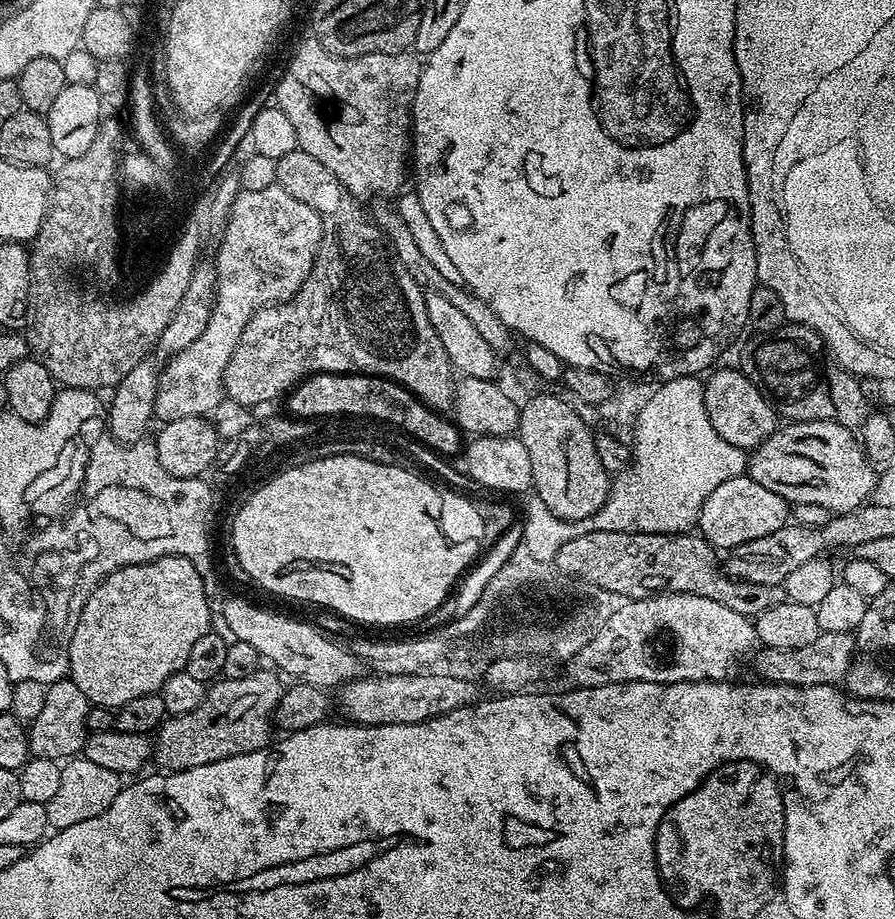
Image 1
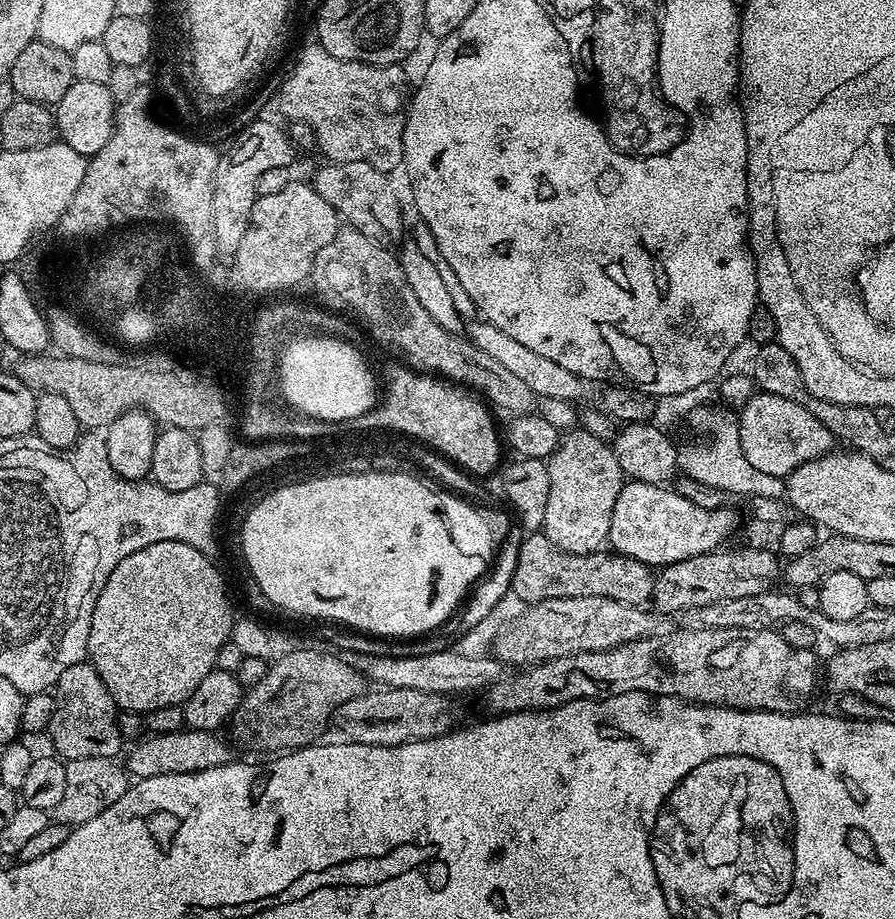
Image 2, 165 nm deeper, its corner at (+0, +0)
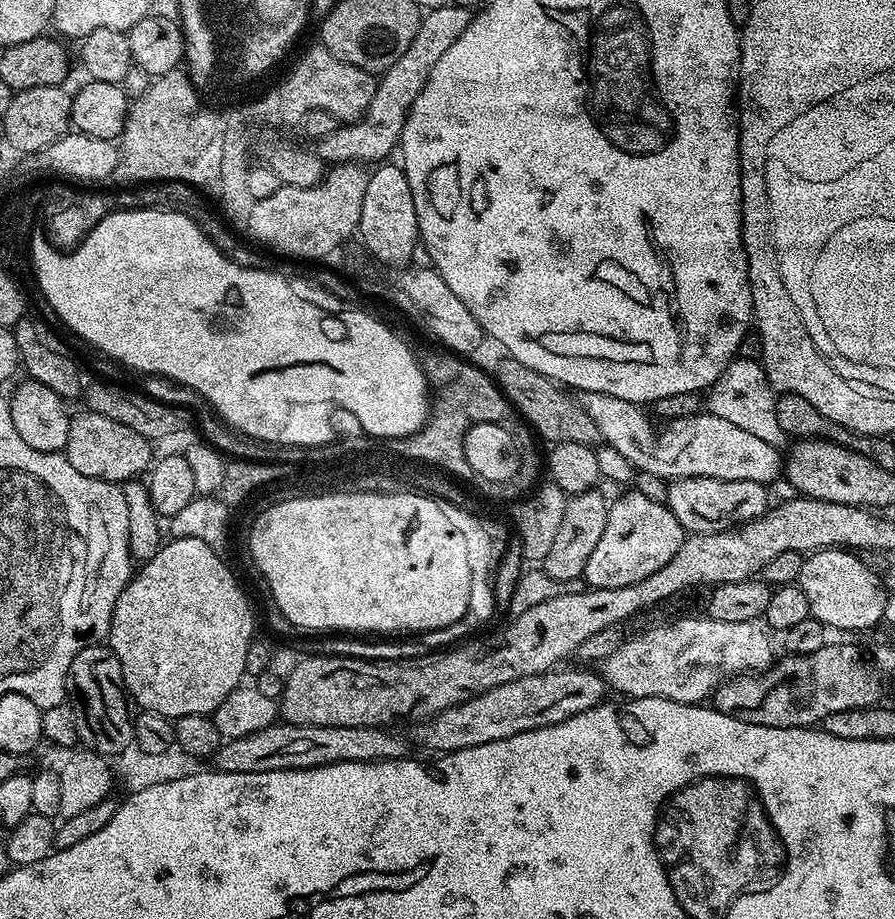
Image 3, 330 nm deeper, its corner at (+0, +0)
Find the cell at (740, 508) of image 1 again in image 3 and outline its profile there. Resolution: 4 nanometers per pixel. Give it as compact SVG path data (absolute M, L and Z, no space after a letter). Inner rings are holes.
M628 490L625 496L608 504L606 530L586 562L582 580L588 588L621 588L642 578L650 578L654 570L662 570L684 541L686 531L666 503L646 498L646 494Z

